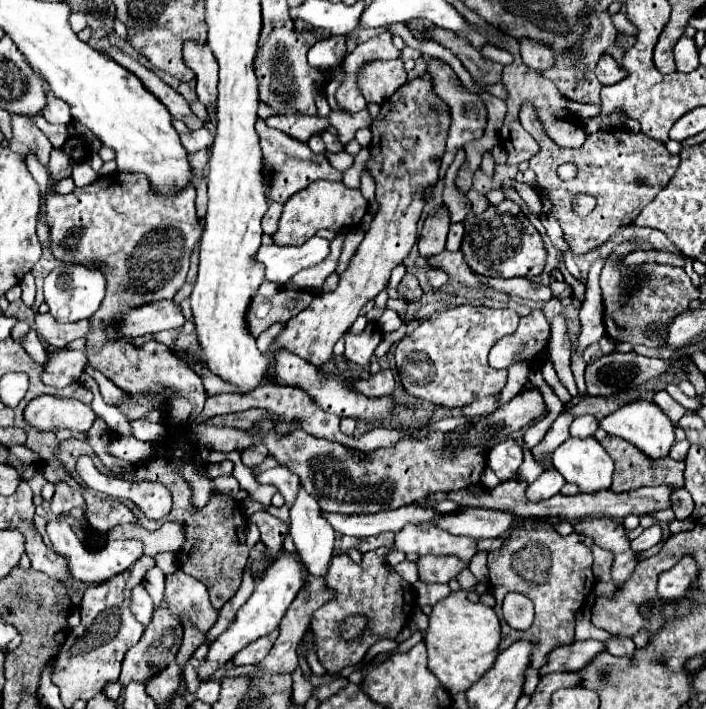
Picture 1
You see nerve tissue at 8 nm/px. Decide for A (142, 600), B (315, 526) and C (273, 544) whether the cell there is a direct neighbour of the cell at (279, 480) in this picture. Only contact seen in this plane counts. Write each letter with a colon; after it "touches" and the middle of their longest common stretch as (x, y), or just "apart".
A: apart
B: touches (292, 505)
C: touches (280, 519)

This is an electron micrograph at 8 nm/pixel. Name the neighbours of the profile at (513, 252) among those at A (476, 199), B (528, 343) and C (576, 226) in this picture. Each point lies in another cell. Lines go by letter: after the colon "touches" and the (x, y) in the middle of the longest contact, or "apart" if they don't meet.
A: touches (482, 212)
B: apart
C: apart

